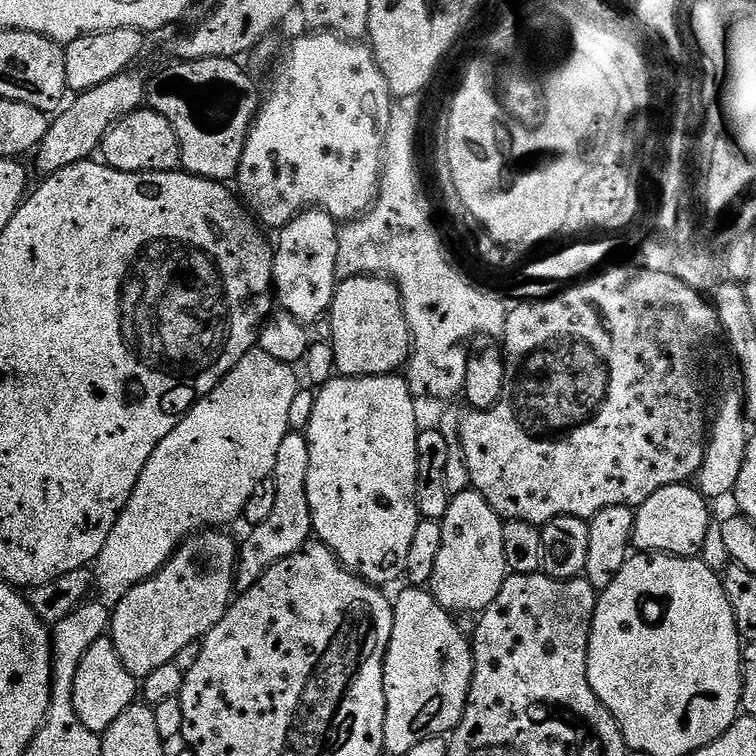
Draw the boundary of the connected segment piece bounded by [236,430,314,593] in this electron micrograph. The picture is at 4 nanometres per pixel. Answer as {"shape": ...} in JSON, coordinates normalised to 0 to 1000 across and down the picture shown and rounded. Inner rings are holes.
{"shape":[[[382,570],[378,579],[373,579],[373,590],[368,590],[368,611],[362,611],[362,622],[357,634],[362,638],[362,675],[352,690],[337,694],[332,700],[333,705],[324,712],[323,720],[316,721],[312,738],[312,783],[319,784],[331,780],[357,749],[373,743],[373,738],[384,738],[384,733],[394,729],[401,720],[409,718],[414,713],[413,681],[410,680],[410,664],[405,659],[405,627],[410,627],[410,590],[407,578],[401,570]]]}

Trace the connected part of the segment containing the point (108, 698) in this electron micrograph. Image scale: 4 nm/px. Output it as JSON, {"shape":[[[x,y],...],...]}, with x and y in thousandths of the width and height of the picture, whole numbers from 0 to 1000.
{"shape":[[[139,839],[108,865],[108,876],[103,880],[103,892],[98,892],[98,940],[103,944],[103,955],[114,960],[114,966],[136,971],[161,939],[167,939],[183,926],[183,899],[161,881],[161,870],[156,870],[156,860],[151,860],[147,840]]]}

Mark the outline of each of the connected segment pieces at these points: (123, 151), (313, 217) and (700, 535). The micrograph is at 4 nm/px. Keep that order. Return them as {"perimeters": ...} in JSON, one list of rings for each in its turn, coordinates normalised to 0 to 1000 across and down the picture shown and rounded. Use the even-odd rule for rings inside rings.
{"perimeters":[[[[194,140],[149,164],[147,172],[138,179],[130,201],[136,216],[157,228],[230,228],[239,221],[238,194],[230,167],[225,167],[214,151]]],[[[423,275],[394,282],[384,295],[364,308],[360,335],[360,378],[362,397],[374,411],[382,413],[405,431],[433,414],[444,388],[447,361],[447,294]]],[[[914,639],[881,643],[860,653],[860,659],[854,659],[854,664],[840,673],[836,725],[852,733],[925,737],[937,698],[944,690],[944,683],[937,679],[937,672],[938,663],[933,661],[925,644]]]]}

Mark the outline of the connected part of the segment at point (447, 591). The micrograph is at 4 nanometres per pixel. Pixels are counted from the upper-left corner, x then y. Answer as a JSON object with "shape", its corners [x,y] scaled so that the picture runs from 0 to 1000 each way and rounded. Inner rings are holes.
{"shape":[[[618,648],[598,657],[585,696],[585,722],[579,728],[579,743],[574,743],[574,759],[569,782],[573,791],[591,810],[607,812],[640,810],[659,791],[667,769],[675,758],[669,743],[669,728],[664,728],[664,706],[668,689],[628,648]]]}

